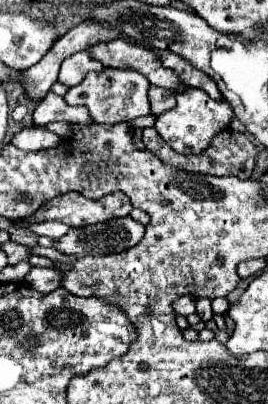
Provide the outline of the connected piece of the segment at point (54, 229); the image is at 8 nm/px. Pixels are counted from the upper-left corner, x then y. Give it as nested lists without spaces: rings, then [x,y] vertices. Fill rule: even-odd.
[[[42,222],[42,224],[32,224],[32,226],[18,224],[18,226],[28,228],[28,230],[40,234],[40,236],[50,236],[50,238],[62,238],[68,232],[68,226],[60,224],[60,222]]]

